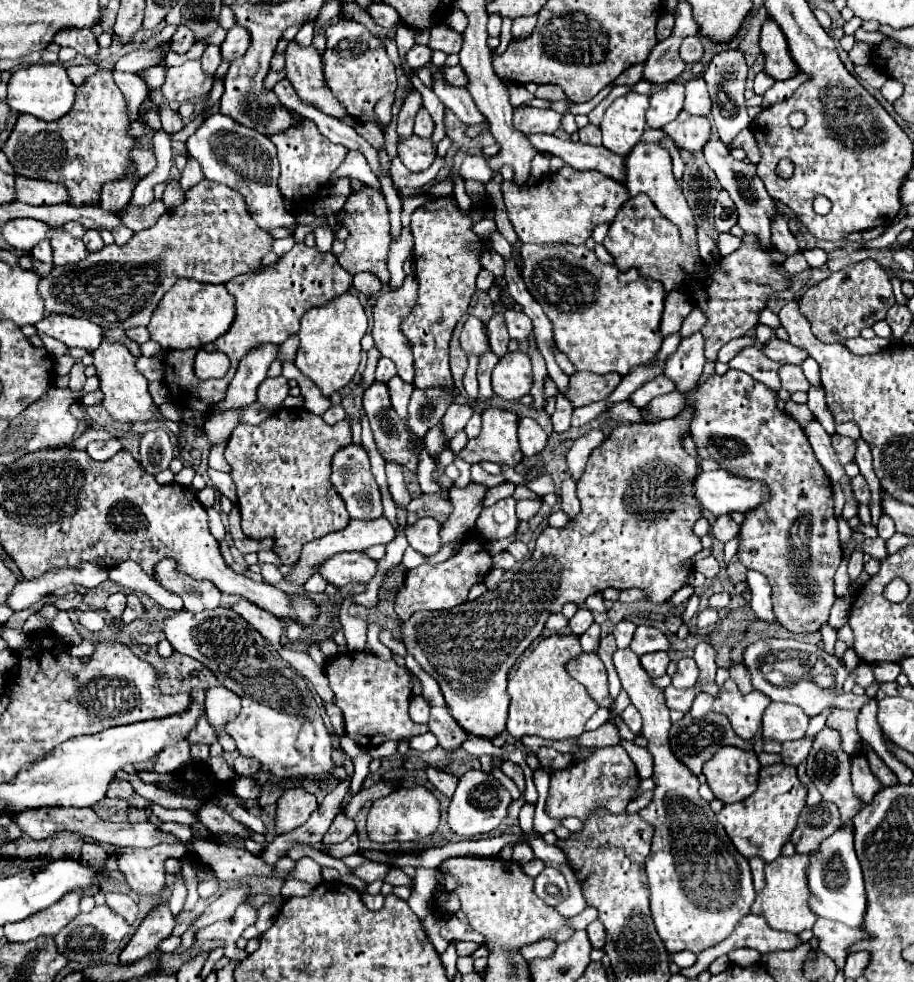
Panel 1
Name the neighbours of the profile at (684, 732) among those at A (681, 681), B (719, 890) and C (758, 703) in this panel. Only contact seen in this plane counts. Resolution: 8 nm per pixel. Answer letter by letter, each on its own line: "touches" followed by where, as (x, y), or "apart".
A: apart
B: touches (675, 754)
C: touches (728, 720)

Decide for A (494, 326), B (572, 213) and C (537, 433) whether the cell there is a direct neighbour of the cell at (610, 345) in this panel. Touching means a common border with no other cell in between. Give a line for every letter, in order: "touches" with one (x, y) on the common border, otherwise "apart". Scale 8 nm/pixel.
A: apart
B: touches (553, 242)
C: apart

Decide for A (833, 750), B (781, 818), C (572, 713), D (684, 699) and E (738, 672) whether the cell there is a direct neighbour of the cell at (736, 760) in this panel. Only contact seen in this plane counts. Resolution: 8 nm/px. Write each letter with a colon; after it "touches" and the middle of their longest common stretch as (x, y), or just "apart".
A: apart
B: touches (752, 793)
C: apart
D: apart
E: apart

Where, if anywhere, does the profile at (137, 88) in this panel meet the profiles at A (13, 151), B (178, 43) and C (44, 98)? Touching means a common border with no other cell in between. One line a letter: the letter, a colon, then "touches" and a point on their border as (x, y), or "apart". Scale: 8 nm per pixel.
A: touches (122, 94)
B: apart
C: apart

